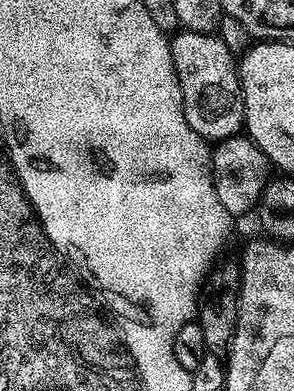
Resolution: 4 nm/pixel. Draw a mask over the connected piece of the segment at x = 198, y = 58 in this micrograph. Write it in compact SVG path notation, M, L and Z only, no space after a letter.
M185 28L171 34L168 46L170 55L174 59L174 71L178 75L178 83L182 87L186 123L190 123L190 127L198 131L198 135L209 143L237 136L244 129L244 100L238 61L230 51L230 47L226 47L226 43L222 43L222 39L216 33L199 33Z

